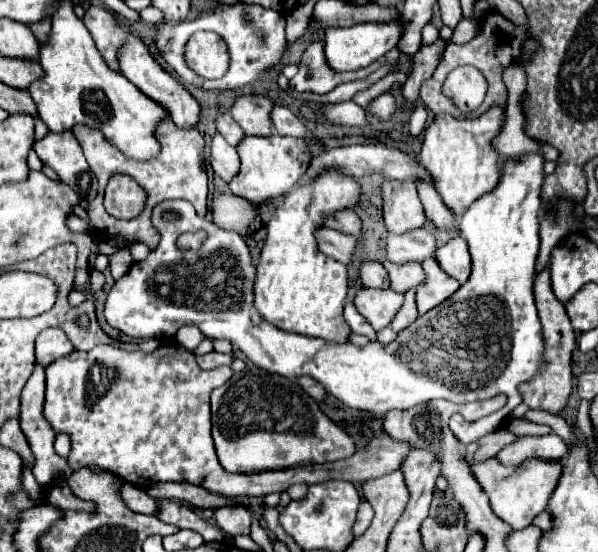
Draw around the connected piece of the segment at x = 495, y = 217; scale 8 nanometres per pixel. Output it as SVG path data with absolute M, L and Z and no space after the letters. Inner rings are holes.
M538 152L532 154L520 154L520 156L508 156L504 162L504 172L500 176L500 182L494 190L486 192L470 208L462 214L460 232L466 238L472 254L472 274L464 286L446 300L446 304L438 304L438 308L432 308L424 316L420 316L410 328L402 330L398 338L382 346L380 342L366 344L366 346L354 346L354 344L334 344L322 338L310 338L302 334L292 334L276 328L270 322L252 324L250 312L254 308L254 278L256 278L256 266L252 264L250 250L242 236L238 232L228 232L218 228L214 222L206 218L198 218L194 212L194 206L186 200L166 200L158 204L152 212L154 226L162 234L160 244L150 252L150 256L142 262L136 262L110 290L104 316L106 322L112 328L118 328L126 336L132 338L172 338L176 332L186 326L194 324L200 328L200 332L210 340L230 340L238 350L242 350L258 368L280 374L286 378L300 378L310 376L326 386L326 390L342 400L346 406L356 410L368 410L374 414L386 414L392 408L406 410L414 404L422 404L432 398L444 398L452 400L456 404L472 402L472 400L486 400L494 398L498 394L504 394L508 398L506 406L500 408L494 414L488 414L476 422L464 422L460 414L450 418L450 430L454 436L464 442L478 442L482 436L498 430L506 424L510 418L510 412L522 402L522 394L518 392L518 384L522 380L530 382L542 364L544 356L544 340L542 340L542 326L538 320L534 296L532 296L532 284L534 284L534 272L536 272L536 258L540 248L540 236L538 236L538 212L542 210L540 200L540 188L544 182L544 156ZM166 212L176 212L176 220L164 220ZM182 232L206 232L206 240L198 250L180 250L176 244L176 238Z

